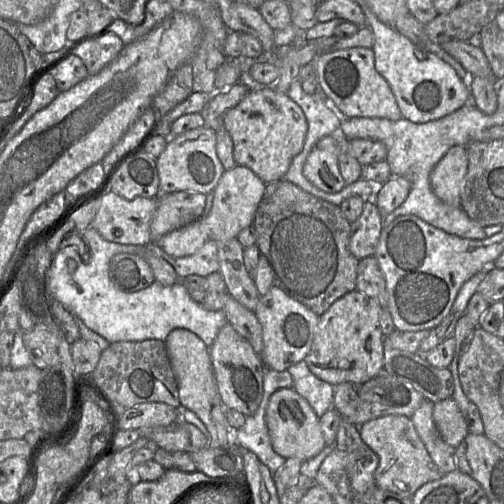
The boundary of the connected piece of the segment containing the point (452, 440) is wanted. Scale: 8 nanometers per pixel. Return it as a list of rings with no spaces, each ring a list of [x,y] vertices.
[[[452,397],[434,403],[433,421],[442,440],[454,448],[468,434],[466,419]]]

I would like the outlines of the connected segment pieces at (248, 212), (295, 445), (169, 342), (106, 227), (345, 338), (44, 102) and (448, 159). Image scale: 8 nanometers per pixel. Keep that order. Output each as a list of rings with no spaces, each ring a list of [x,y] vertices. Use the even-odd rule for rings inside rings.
[[[245,166],[225,170],[213,191],[211,210],[193,223],[167,233],[156,244],[172,257],[183,257],[195,253],[209,240],[221,242],[237,238],[241,230],[252,224],[265,187],[266,184]]]
[[[280,388],[271,394],[266,408],[266,425],[273,450],[285,459],[295,457],[305,461],[317,456],[326,446],[319,417],[294,388]]]
[[[180,327],[170,331],[165,344],[177,380],[180,404],[195,412],[207,427],[211,434],[207,447],[218,448],[236,444],[237,429],[229,425],[225,415],[228,408],[221,402],[218,395],[210,347],[195,333]],[[225,435],[229,435],[229,443],[226,443]]]
[[[110,190],[100,199],[91,226],[111,242],[147,245],[151,243],[150,223],[156,206],[157,198],[127,200]]]
[[[357,289],[336,300],[319,316],[311,349],[303,359],[309,370],[333,386],[343,382],[359,386],[378,376],[384,364],[385,336],[379,323],[382,311],[376,299]]]
[[[50,73],[44,75],[35,87],[33,98],[28,109],[10,128],[5,142],[11,140],[35,113],[48,106],[60,93],[54,77]]]
[[[467,146],[451,147],[430,173],[430,184],[435,195],[447,205],[459,207],[467,170]]]

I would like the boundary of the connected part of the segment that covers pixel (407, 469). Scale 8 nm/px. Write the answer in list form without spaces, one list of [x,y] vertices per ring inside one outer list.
[[[382,416],[369,420],[358,428],[363,442],[378,456],[379,464],[374,478],[379,488],[400,496],[411,497],[424,484],[445,475],[438,470],[431,459],[410,417]]]

